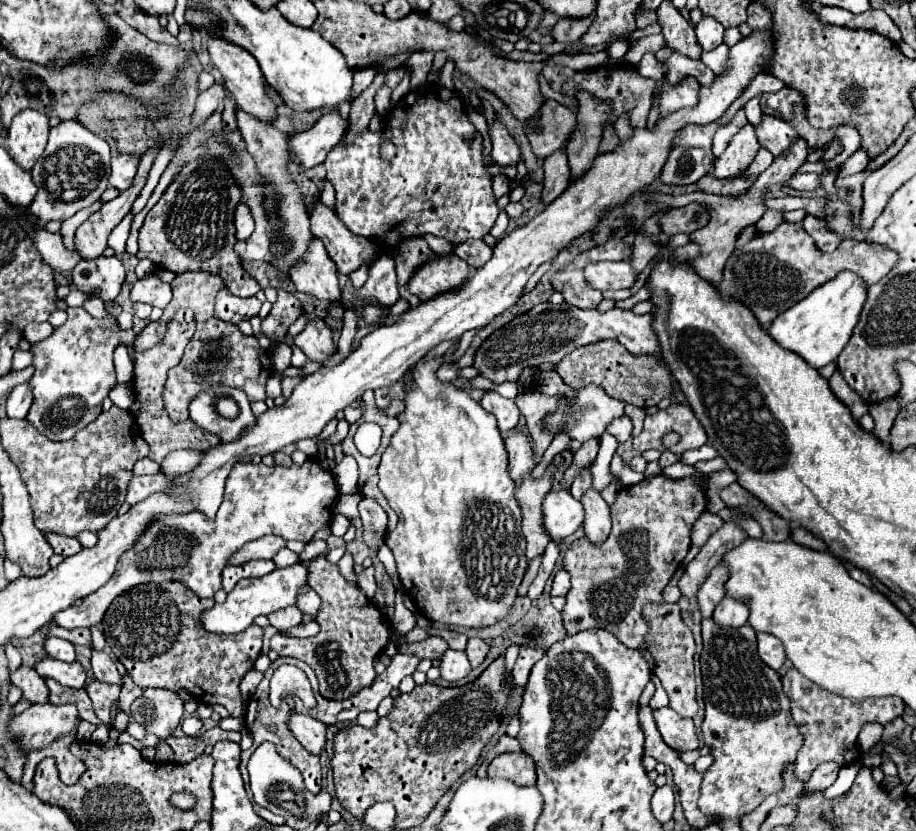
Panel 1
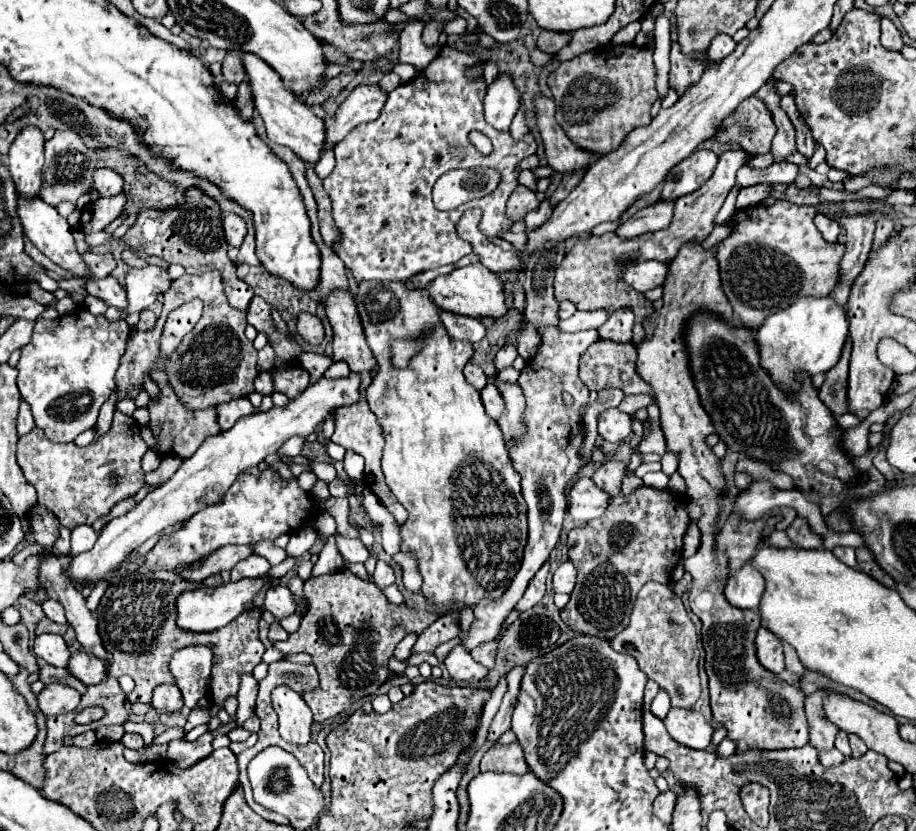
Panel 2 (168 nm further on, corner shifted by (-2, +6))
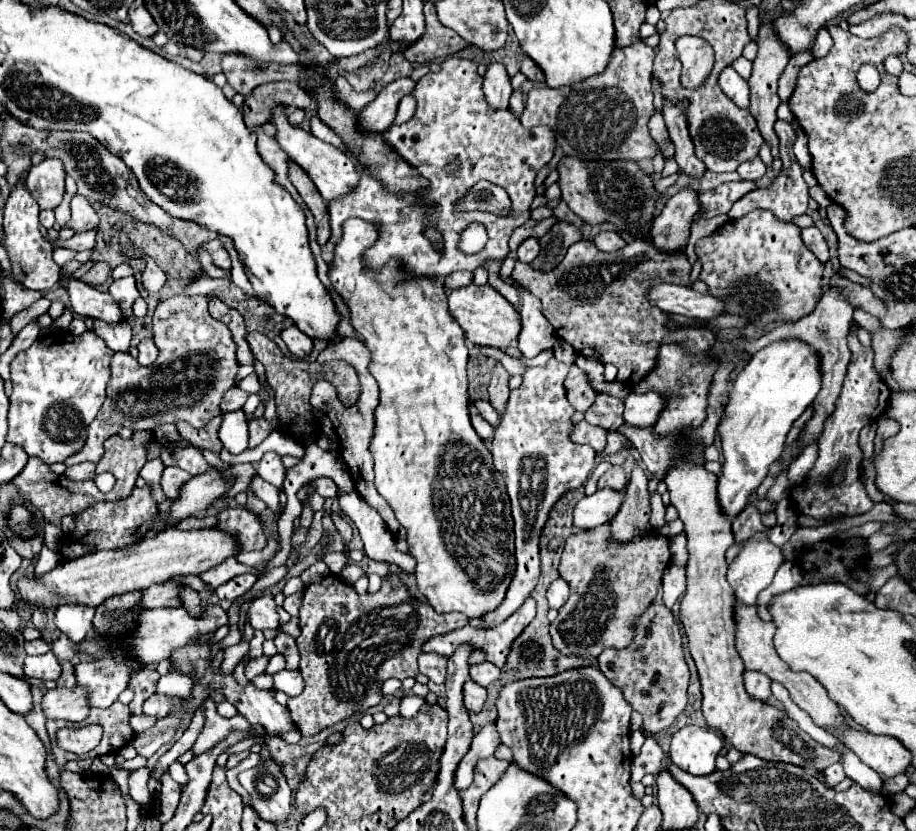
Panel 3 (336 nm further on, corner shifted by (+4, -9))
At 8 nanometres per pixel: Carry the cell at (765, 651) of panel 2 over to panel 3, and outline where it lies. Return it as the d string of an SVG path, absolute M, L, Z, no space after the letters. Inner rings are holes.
M745 671L745 689L753 699L767 701L771 697L769 685L771 685L771 679L767 675L757 671Z

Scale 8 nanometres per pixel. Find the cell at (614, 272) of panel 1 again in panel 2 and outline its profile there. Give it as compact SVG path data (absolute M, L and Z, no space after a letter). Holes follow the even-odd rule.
M647 260L639 264L631 264L621 274L621 280L627 282L637 292L647 292L655 286L663 286L667 276L667 264L657 260Z

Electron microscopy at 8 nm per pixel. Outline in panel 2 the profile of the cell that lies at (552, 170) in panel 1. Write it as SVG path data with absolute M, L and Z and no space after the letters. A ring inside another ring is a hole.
M543 200L543 202L539 204L539 208L535 208L533 212L529 212L529 214L525 216L527 232L531 232L531 230L535 230L537 226L541 226L541 224L551 216L551 212L553 212L553 208L551 208L549 200Z

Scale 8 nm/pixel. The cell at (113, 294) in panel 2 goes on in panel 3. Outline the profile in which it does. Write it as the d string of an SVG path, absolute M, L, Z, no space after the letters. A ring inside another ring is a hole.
M95 321L93 331L107 343L109 349L115 353L119 351L129 351L129 341L131 341L131 325L129 323L115 323L107 325L101 321Z

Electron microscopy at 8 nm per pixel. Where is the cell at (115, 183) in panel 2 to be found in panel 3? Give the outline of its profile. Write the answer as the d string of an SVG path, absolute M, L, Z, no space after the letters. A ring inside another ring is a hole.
M75 195L73 201L71 201L71 219L65 223L65 225L59 225L55 223L53 229L73 229L73 233L83 233L83 231L89 231L89 229L95 229L99 223L99 217L97 217L97 211L91 207L91 203L81 197L81 195Z

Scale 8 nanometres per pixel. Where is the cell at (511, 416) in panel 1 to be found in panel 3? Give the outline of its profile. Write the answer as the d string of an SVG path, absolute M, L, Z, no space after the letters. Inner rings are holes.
M469 405L469 415L471 415L471 425L473 425L473 429L477 431L477 435L483 439L483 441L487 441L489 437L493 437L493 427L479 415L479 411L473 407L473 405Z

